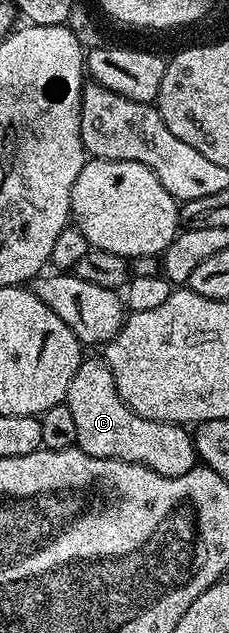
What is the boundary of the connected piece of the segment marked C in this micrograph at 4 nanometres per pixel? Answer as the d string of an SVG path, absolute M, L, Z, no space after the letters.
M83 359L68 386L64 403L68 410L72 410L72 418L76 422L76 446L84 450L84 454L92 454L92 458L136 462L165 476L188 474L188 470L196 467L193 435L181 424L140 418L140 414L136 414L120 398L112 370L105 359Z

